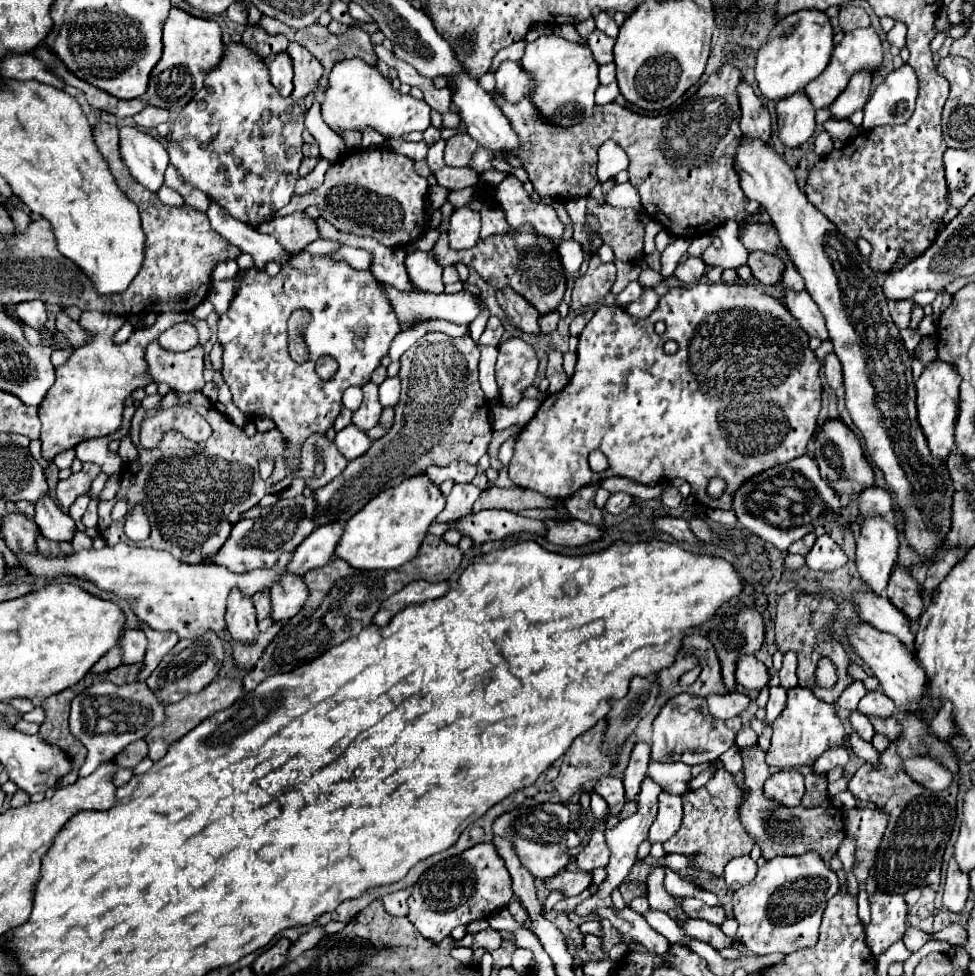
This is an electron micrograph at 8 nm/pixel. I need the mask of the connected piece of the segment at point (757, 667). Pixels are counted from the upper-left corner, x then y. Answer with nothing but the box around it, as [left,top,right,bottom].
[736,656,768,692]

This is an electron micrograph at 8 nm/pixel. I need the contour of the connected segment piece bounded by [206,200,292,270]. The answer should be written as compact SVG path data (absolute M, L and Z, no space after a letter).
M214 200L210 202L208 208L208 218L212 228L224 236L230 244L238 246L242 252L248 252L254 258L256 268L264 268L266 262L278 262L280 266L288 264L288 258L292 256L290 252L284 252L280 244L276 242L274 236L266 236L256 232L252 226L232 218L224 208L220 208Z

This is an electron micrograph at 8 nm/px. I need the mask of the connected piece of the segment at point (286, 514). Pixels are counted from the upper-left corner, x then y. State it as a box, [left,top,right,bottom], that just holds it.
[212,496,316,572]

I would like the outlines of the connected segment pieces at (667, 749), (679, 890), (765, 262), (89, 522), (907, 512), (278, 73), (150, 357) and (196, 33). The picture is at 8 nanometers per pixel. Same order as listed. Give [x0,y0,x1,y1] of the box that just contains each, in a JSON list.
[[652,694,734,764],[664,866,718,906],[748,252,784,284],[82,500,98,528],[736,140,954,552],[268,52,294,96],[146,340,204,392],[146,6,222,110]]

